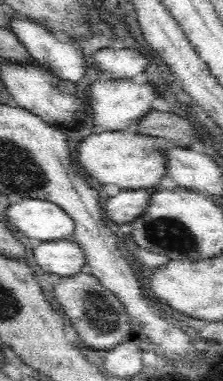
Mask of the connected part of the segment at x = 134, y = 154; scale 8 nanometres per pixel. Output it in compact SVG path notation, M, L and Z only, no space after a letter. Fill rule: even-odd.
M106 131L92 133L79 141L76 148L76 166L91 181L101 185L117 185L121 190L153 189L166 173L164 144L137 132Z

